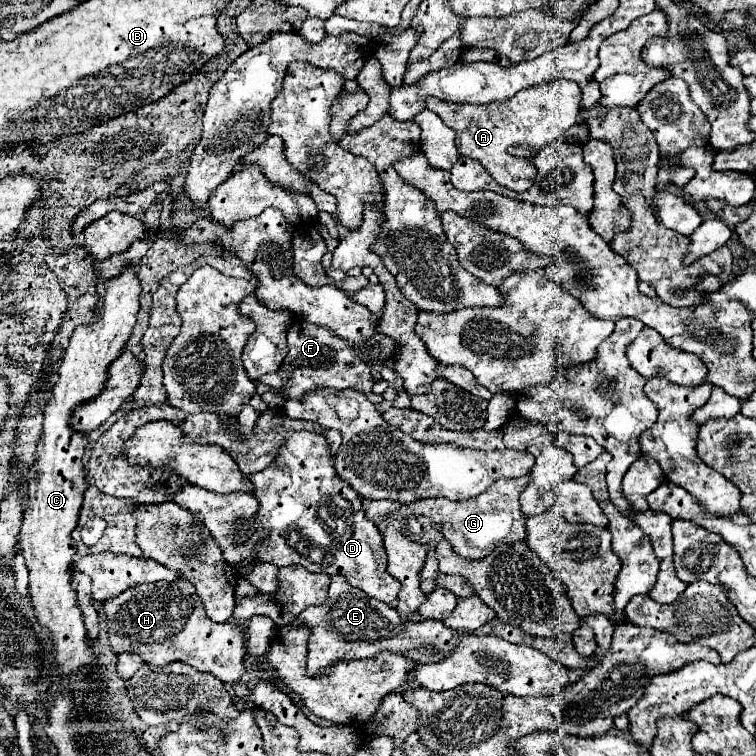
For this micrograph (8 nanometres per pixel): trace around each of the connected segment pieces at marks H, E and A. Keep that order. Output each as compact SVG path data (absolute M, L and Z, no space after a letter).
M182 577L172 583L158 581L128 587L118 597L108 599L104 611L108 617L110 649L116 655L130 651L140 655L144 663L156 667L182 661L198 671L212 673L224 683L238 683L246 671L244 629L236 623L210 621L194 587Z
M342 575L332 577L326 603L308 607L300 613L294 625L296 623L312 627L308 641L308 675L318 675L340 659L370 659L380 651L394 651L410 657L416 663L438 663L446 659L466 635L464 631L448 629L436 619L404 623L396 609L364 595L364 591L352 587Z
M554 79L542 85L522 89L506 101L494 101L488 105L472 105L472 103L460 105L428 97L426 107L436 115L440 115L440 119L456 131L456 147L462 157L478 159L498 185L522 193L532 187L536 167L532 159L510 155L508 147L526 143L534 151L538 151L546 147L550 141L558 139L568 127L578 123L580 99L582 89L578 87L576 81Z

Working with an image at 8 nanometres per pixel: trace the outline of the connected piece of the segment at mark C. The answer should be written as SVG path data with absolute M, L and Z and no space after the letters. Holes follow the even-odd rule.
M126 267L122 275L116 279L110 281L100 279L96 285L96 295L100 297L100 303L96 307L98 321L94 325L82 325L72 333L56 381L52 385L52 397L48 399L42 413L44 431L36 445L38 459L34 461L32 471L26 477L28 501L24 509L24 523L20 529L22 555L30 571L30 585L28 585L30 599L40 625L52 631L52 639L56 643L56 663L60 665L58 671L62 675L72 675L80 667L84 665L94 667L96 663L96 657L88 647L82 613L78 607L76 591L70 581L72 579L70 567L76 555L70 533L78 525L84 491L88 487L86 469L82 463L88 445L86 433L100 427L112 413L120 409L120 405L126 399L132 397L144 373L142 361L134 357L130 351L124 351L124 345L132 335L132 327L138 315L140 283L136 279L134 267ZM114 359L116 363L112 363ZM70 417L72 417L72 425L70 425Z

